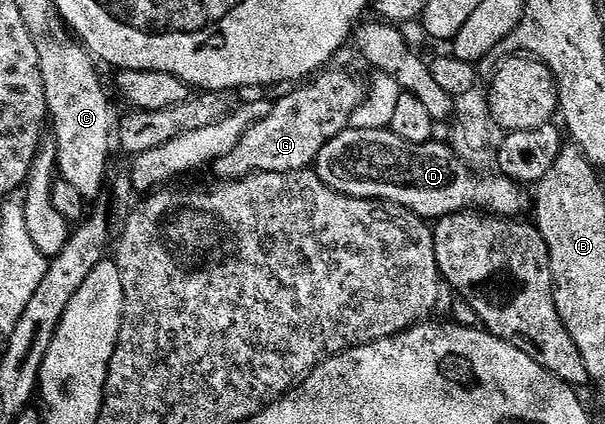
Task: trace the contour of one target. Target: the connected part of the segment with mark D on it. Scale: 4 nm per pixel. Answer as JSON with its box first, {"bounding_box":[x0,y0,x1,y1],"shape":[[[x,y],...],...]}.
{"bounding_box":[315,129,531,220],"shape":[[[348,129],[342,132],[339,136],[335,136],[335,140],[331,140],[325,146],[323,152],[319,154],[315,163],[315,172],[319,176],[319,180],[323,180],[323,184],[327,184],[331,188],[335,188],[335,192],[346,194],[347,196],[355,196],[356,198],[376,198],[378,202],[393,202],[396,206],[402,206],[411,211],[412,214],[419,215],[420,218],[426,220],[436,220],[439,218],[446,218],[452,214],[464,214],[466,212],[484,212],[490,216],[504,218],[506,220],[517,220],[522,217],[521,214],[525,209],[530,209],[531,198],[524,194],[522,183],[513,182],[504,176],[496,176],[497,178],[485,178],[489,176],[482,176],[478,171],[470,169],[462,162],[452,145],[446,144],[445,146],[440,140],[431,142],[424,142],[423,144],[411,144],[407,140],[403,140],[399,136],[395,136],[390,129],[383,130],[355,130]]]}

